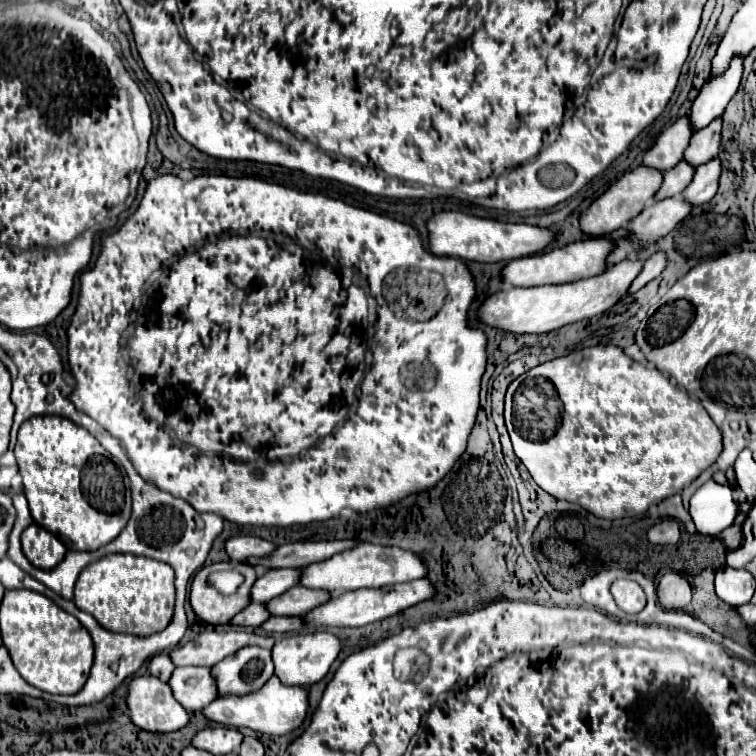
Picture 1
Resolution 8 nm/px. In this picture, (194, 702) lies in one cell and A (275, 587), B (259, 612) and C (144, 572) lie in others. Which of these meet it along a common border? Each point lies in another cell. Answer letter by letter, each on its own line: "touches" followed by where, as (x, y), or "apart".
A: apart
B: apart
C: apart

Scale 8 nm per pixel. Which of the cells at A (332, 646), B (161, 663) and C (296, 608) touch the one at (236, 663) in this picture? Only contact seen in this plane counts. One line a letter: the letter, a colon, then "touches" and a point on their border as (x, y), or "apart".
A: touches (272, 661)
B: apart
C: apart

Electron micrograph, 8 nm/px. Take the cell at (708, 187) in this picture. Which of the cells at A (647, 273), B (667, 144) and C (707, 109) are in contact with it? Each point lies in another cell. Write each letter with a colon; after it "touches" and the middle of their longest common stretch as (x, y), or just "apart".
A: apart
B: apart
C: apart

